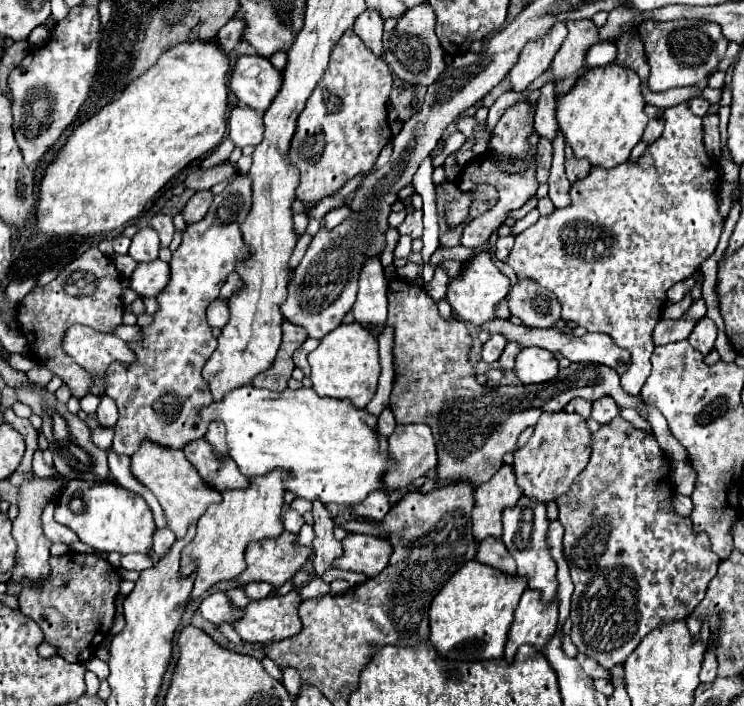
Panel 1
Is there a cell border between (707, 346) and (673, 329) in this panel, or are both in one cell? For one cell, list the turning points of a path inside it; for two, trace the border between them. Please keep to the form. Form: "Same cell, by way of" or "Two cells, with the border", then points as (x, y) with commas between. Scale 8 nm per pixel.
Two cells, with the border (687, 339), (691, 335), (691, 332), (693, 332), (693, 330), (695, 329), (697, 322), (706, 317)

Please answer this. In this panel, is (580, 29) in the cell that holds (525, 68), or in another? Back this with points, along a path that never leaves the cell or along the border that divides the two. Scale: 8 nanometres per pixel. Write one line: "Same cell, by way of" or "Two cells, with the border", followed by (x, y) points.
Two cells, with the border (550, 69), (553, 60), (557, 55), (557, 52), (561, 49), (561, 46), (563, 45), (565, 38), (568, 36), (566, 23)

